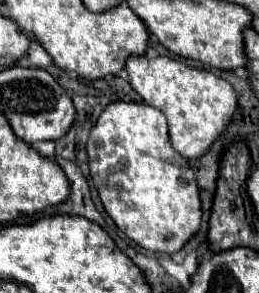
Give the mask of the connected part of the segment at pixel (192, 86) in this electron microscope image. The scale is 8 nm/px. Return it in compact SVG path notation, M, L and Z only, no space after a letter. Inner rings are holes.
M129 56L125 62L129 84L133 90L153 108L161 110L167 118L169 142L187 160L205 154L213 140L225 130L231 114L237 110L237 96L229 82L201 70L189 68L187 64L169 56Z

